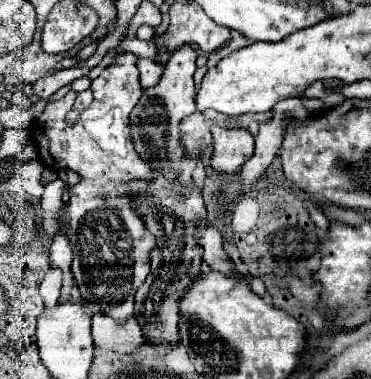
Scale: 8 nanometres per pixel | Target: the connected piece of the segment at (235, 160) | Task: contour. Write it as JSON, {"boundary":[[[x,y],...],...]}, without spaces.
{"boundary":[[[214,126],[214,154],[210,166],[220,174],[234,174],[254,154],[254,138],[248,130],[228,130]]]}

